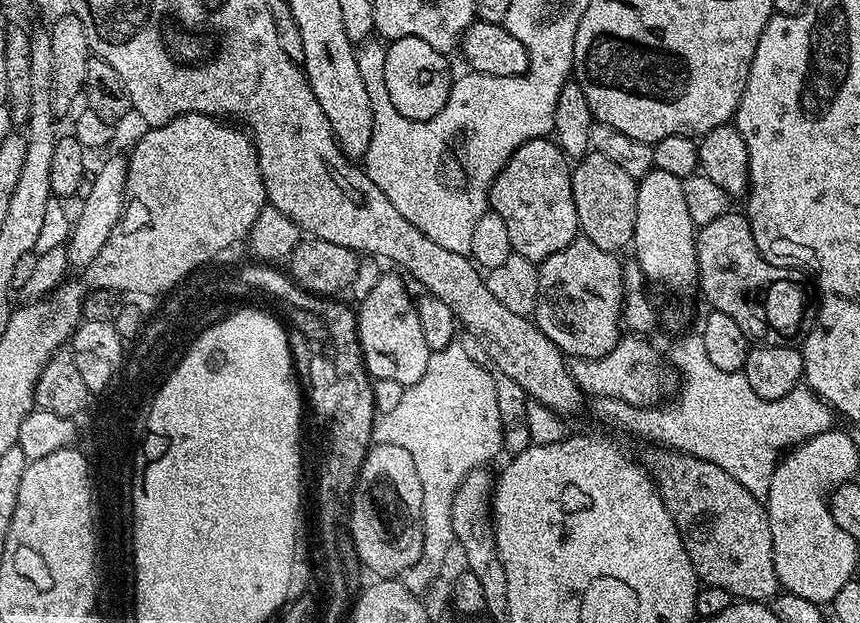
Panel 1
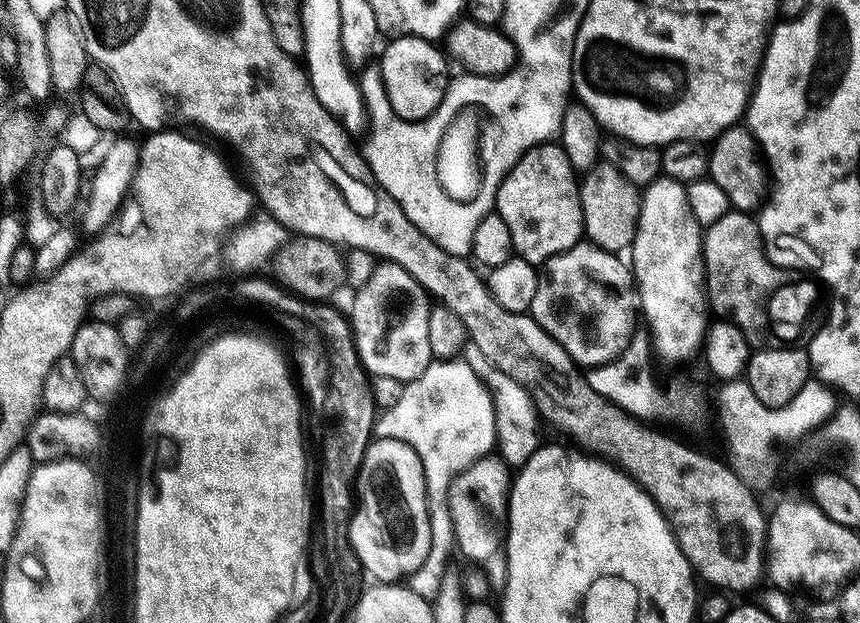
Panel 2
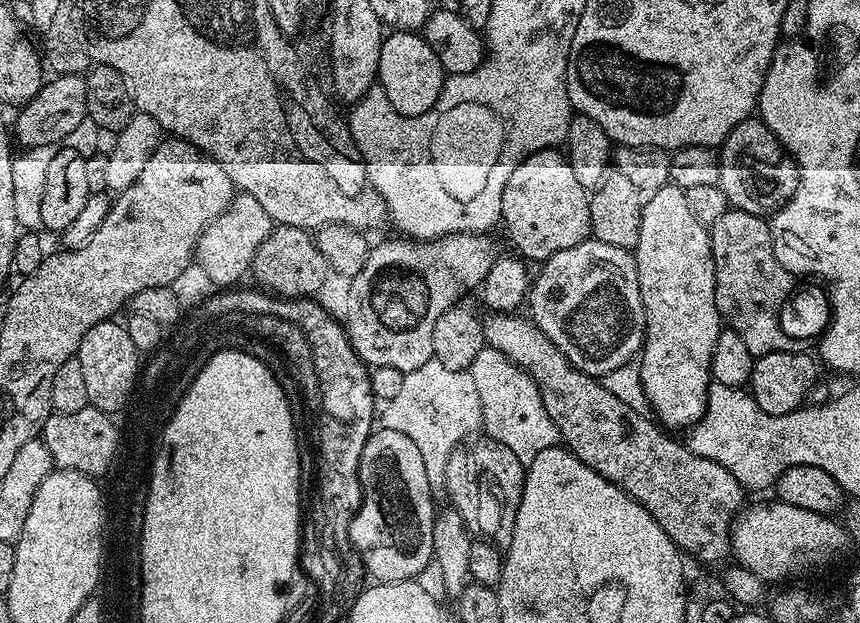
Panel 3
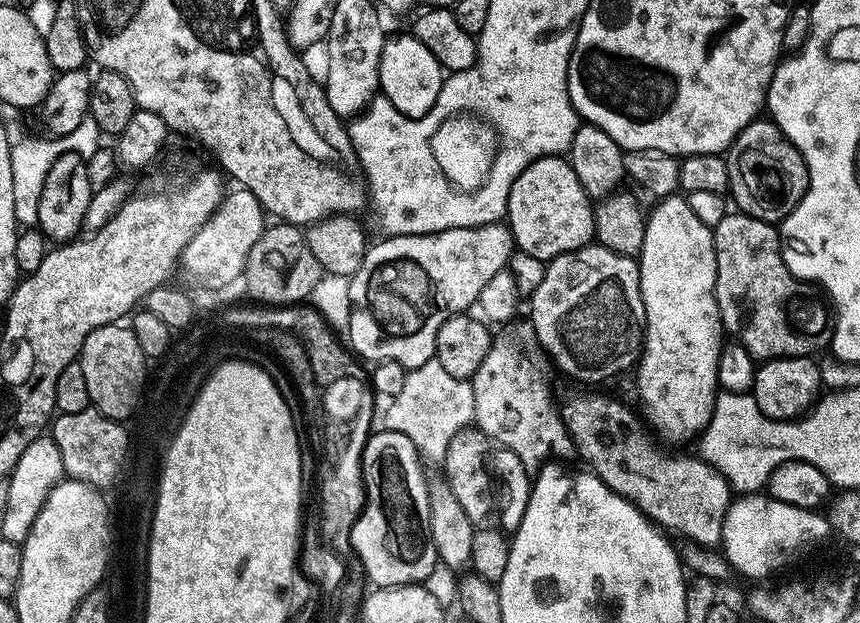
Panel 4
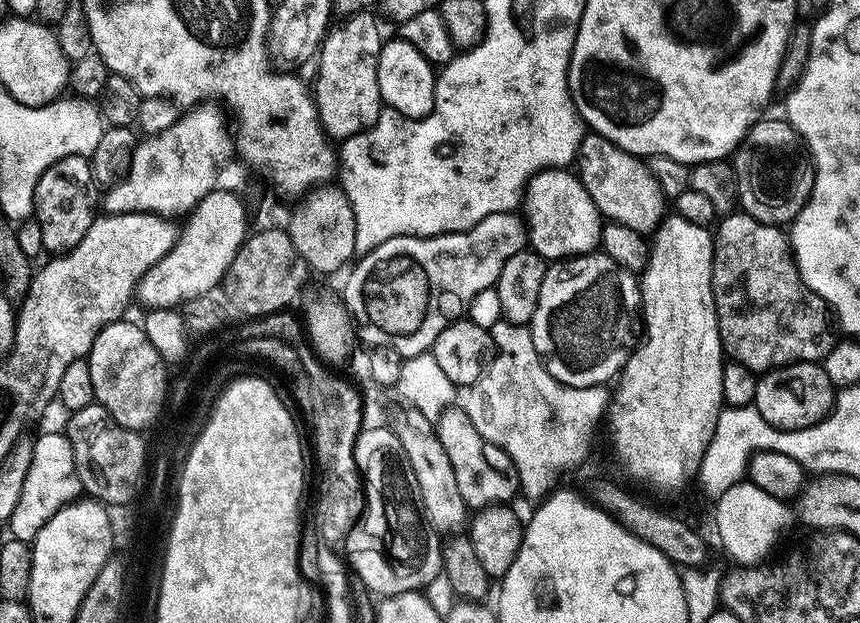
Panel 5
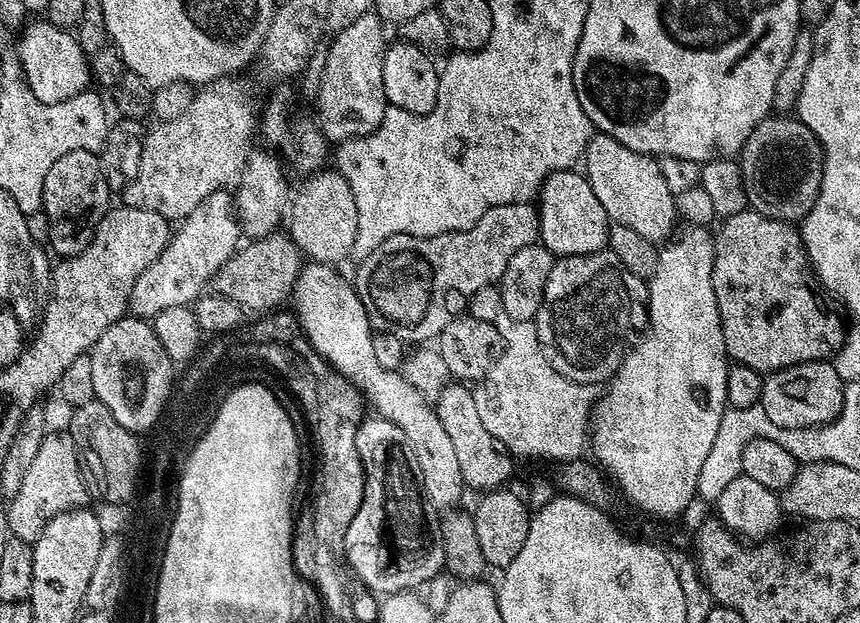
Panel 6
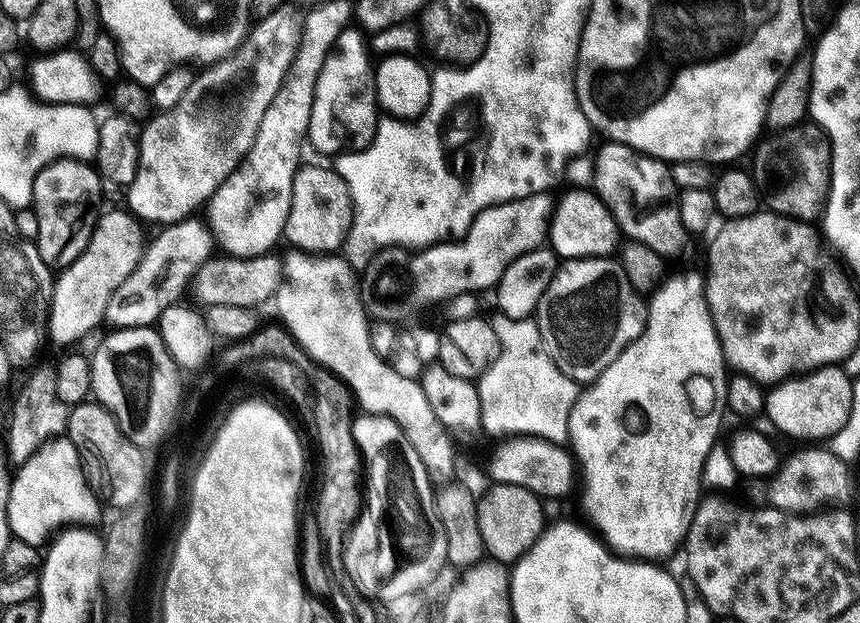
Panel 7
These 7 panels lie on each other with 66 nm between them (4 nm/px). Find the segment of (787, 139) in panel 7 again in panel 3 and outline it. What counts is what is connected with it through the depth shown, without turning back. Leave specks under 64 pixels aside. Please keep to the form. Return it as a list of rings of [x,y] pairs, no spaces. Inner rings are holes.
[[[759,118],[743,120],[719,145],[721,190],[732,208],[746,214],[771,218],[798,190],[800,170],[795,160],[784,151],[780,140]]]

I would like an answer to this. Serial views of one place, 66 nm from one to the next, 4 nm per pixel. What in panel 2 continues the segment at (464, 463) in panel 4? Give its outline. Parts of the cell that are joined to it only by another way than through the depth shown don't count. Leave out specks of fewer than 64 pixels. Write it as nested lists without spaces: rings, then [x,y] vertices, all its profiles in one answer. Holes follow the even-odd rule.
[[[489,454],[478,458],[457,474],[450,482],[448,505],[454,522],[455,547],[473,565],[483,569],[494,590],[502,590],[508,581],[508,493],[514,476],[509,465],[499,455]]]

